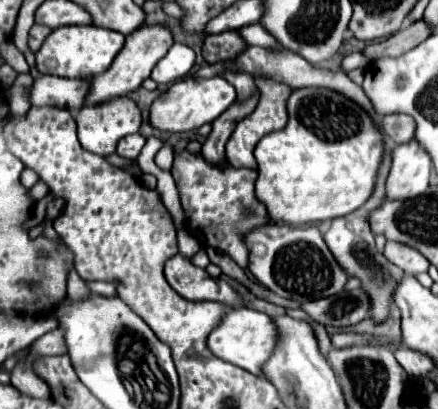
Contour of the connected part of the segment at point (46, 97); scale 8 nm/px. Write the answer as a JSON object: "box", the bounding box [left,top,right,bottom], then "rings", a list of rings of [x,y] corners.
{"box":[28,76,90,112],"rings":[[[38,76],[28,88],[30,106],[52,106],[52,108],[68,108],[76,112],[84,104],[84,96],[88,94],[90,82],[86,80],[70,80],[60,76]]]}

